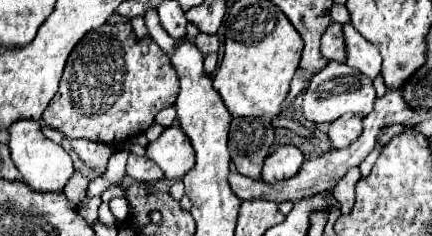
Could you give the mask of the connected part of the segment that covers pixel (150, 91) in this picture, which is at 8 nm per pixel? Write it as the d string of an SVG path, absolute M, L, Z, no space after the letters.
M105 23L71 51L59 91L43 111L43 123L69 139L115 145L145 133L155 115L175 103L177 93L179 77L153 39L137 39L131 23Z

